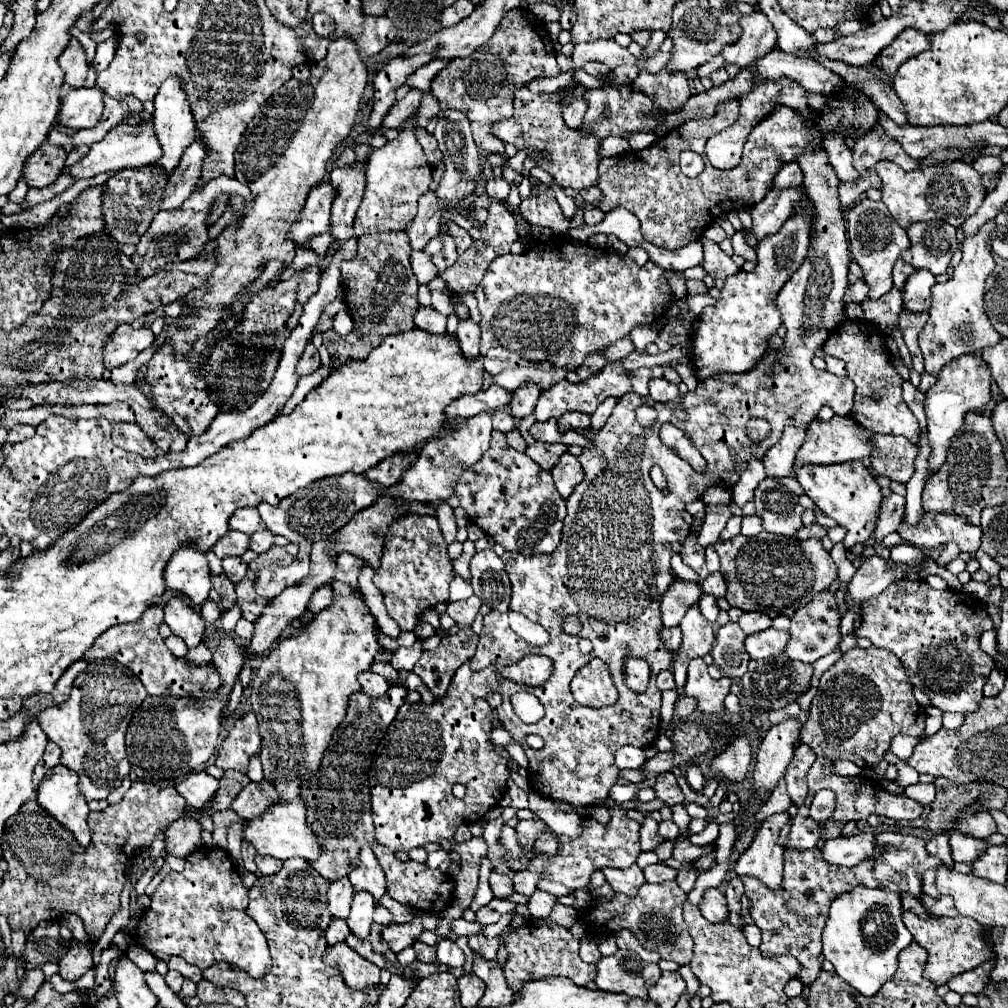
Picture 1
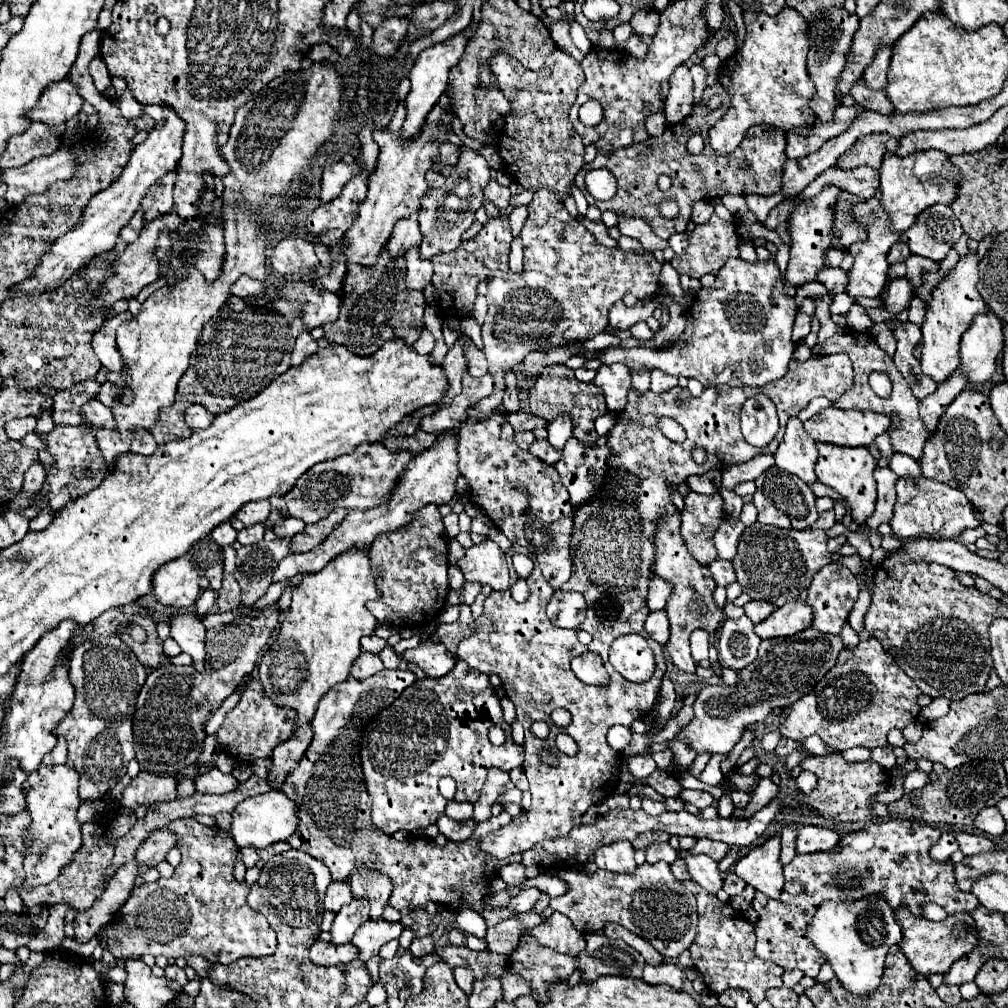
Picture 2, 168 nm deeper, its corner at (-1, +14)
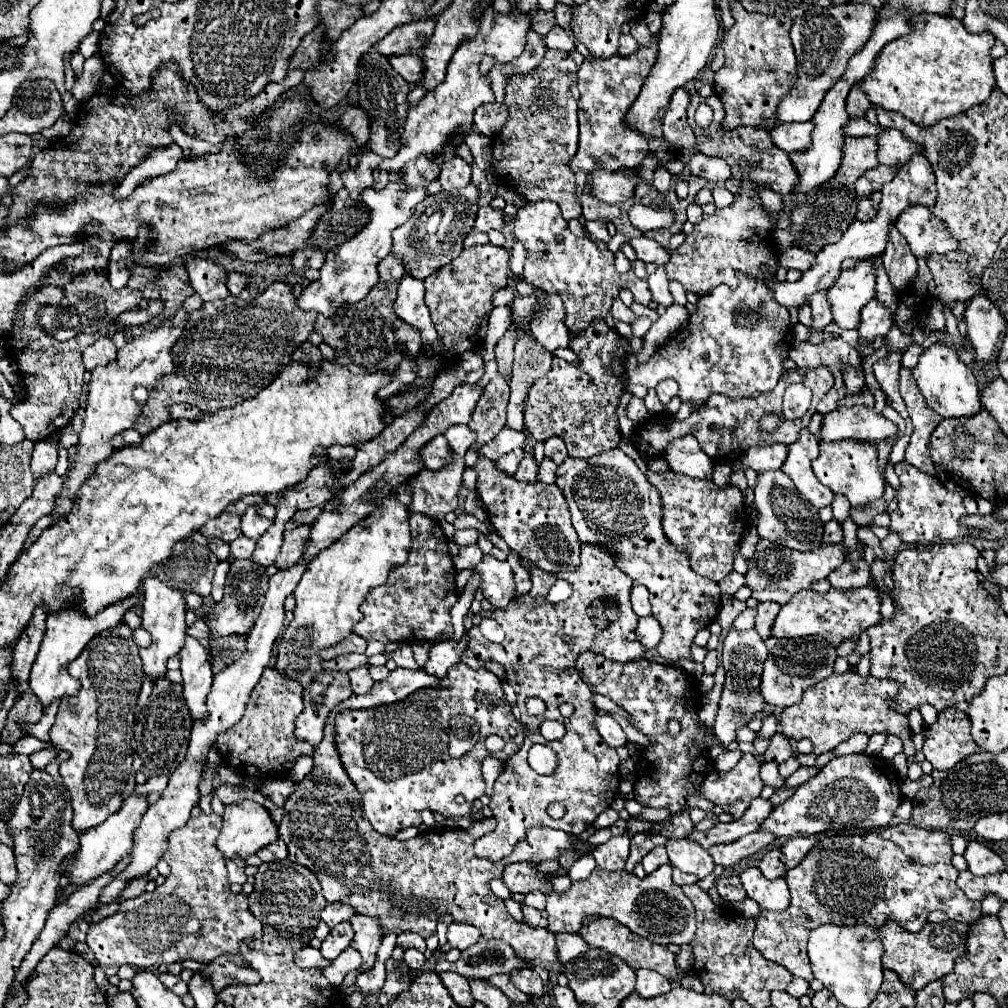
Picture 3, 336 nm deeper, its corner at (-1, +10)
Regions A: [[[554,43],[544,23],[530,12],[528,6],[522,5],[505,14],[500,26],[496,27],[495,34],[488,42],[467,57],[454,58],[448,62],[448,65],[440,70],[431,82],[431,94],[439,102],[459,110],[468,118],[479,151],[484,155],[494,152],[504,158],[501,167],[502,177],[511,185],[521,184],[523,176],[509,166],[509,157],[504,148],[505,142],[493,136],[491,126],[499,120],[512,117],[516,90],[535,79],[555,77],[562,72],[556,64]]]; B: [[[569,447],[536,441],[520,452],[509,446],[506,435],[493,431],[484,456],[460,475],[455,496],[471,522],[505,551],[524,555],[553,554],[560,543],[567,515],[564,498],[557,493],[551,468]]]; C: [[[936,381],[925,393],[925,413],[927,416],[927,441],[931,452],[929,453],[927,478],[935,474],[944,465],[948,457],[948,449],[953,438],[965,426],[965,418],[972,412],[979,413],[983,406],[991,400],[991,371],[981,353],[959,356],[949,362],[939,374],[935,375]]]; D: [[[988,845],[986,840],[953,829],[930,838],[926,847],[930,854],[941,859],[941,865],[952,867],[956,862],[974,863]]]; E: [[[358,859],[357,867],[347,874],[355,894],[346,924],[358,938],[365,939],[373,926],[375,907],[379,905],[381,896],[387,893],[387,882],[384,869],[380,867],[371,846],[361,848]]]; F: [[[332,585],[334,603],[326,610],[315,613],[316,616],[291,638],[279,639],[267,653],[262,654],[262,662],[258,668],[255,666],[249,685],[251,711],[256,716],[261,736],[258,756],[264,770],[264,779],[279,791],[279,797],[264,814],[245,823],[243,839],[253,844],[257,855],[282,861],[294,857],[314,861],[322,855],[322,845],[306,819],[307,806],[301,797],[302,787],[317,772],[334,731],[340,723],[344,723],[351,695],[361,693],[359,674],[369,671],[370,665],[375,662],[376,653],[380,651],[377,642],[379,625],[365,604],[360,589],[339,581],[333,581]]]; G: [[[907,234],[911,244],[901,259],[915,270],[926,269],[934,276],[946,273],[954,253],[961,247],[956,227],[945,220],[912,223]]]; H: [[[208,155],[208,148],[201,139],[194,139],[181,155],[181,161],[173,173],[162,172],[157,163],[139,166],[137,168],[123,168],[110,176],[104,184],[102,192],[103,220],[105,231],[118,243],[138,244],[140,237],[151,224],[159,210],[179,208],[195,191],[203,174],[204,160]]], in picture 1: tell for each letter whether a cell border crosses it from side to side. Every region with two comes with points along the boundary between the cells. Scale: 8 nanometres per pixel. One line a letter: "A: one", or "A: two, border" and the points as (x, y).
A: one
B: two, border (524, 453), (537, 463), (549, 471)
C: one
D: two, border (948, 832), (950, 854), (954, 863)
E: two, border (355, 892), (364, 889), (374, 899), (376, 905)
F: one
G: one
H: two, border (172, 173), (164, 186), (159, 202), (160, 209)

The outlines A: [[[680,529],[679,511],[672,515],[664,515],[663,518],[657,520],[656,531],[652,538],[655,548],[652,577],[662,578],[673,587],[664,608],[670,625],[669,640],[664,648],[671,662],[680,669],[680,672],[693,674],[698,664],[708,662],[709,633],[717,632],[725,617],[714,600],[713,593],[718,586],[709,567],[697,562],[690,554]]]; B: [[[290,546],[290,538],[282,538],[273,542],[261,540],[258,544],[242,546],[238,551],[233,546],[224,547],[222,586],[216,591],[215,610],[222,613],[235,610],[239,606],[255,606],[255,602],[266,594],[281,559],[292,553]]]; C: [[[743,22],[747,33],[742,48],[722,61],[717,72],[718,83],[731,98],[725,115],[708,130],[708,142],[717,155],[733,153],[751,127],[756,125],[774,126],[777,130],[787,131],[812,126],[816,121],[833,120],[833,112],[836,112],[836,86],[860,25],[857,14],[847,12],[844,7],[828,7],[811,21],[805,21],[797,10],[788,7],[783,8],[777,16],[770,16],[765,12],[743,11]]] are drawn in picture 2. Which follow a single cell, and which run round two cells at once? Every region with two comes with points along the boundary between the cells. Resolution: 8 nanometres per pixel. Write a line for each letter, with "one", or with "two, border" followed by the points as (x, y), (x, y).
A: two, border (708, 633), (697, 628), (689, 636), (690, 653), (699, 663)
B: two, border (236, 551), (234, 559), (236, 567), (233, 575), (240, 590), (240, 605)
C: two, border (807, 21), (805, 62), (808, 78), (814, 87), (808, 105), (818, 120)

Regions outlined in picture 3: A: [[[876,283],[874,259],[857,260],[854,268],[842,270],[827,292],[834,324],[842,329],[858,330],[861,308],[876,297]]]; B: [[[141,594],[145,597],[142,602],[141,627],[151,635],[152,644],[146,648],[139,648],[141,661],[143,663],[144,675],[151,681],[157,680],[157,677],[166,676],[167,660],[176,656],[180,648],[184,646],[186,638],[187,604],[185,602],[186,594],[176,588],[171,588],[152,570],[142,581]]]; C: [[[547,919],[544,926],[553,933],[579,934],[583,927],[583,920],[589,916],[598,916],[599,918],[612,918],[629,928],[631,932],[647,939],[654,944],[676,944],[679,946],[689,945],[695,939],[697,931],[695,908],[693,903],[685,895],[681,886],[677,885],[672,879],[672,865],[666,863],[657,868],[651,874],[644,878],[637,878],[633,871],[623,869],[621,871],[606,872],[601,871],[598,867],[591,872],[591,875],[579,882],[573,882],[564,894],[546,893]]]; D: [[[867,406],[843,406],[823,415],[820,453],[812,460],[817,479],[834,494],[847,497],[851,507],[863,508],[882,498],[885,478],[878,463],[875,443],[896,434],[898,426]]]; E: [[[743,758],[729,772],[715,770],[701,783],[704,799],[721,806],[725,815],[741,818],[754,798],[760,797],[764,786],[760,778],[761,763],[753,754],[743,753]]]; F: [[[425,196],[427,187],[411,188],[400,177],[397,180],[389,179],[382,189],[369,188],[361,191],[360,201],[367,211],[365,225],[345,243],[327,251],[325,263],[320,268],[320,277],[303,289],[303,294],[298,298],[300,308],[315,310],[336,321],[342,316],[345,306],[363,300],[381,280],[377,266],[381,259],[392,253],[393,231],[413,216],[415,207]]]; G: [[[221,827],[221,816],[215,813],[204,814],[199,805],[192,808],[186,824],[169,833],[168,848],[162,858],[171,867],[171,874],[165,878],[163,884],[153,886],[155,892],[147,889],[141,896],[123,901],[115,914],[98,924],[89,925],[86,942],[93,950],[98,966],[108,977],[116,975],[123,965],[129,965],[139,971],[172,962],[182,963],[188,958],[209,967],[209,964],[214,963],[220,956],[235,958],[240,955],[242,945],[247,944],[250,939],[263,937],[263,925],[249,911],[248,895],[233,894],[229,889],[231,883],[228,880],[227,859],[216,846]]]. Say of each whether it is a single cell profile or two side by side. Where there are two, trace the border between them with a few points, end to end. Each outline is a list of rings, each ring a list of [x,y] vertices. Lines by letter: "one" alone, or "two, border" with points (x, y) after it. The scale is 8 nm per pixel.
A: one
B: one
C: one
D: two, border (821, 441), (849, 439), (855, 442), (874, 443)
E: one
F: one
G: one

